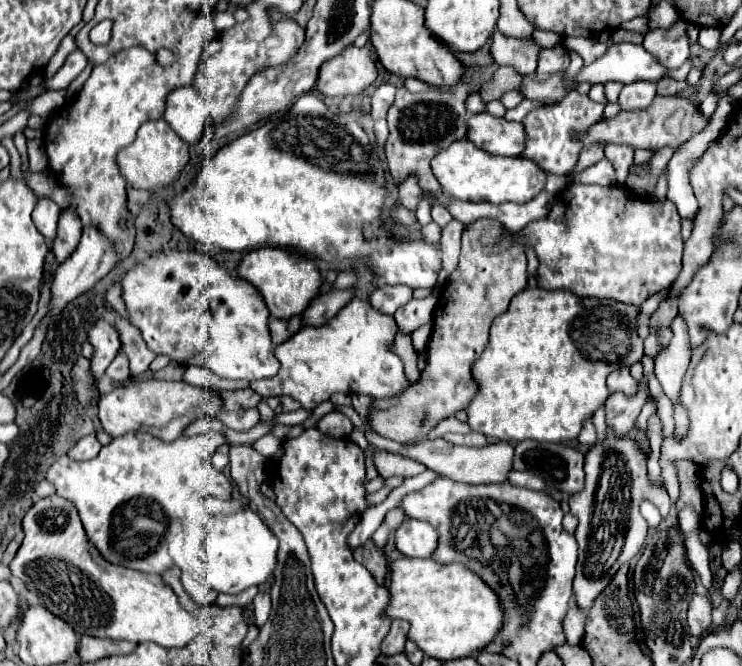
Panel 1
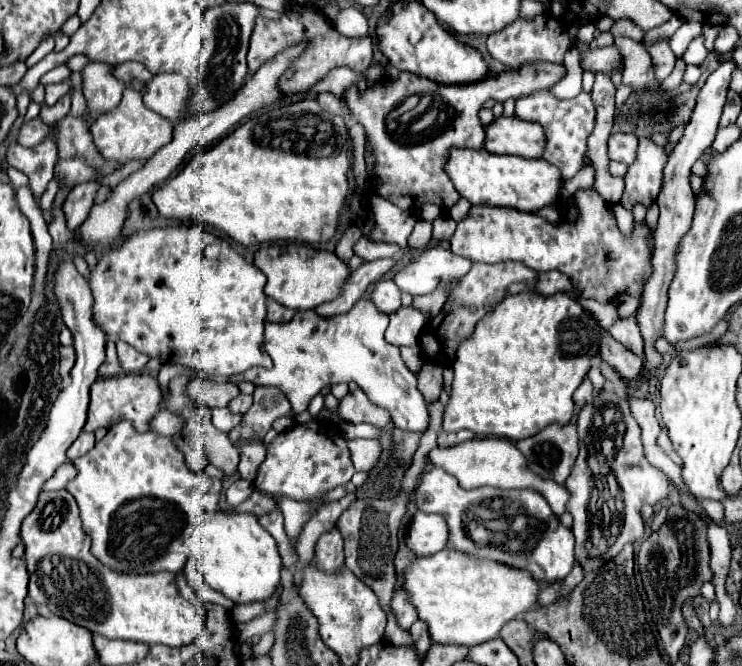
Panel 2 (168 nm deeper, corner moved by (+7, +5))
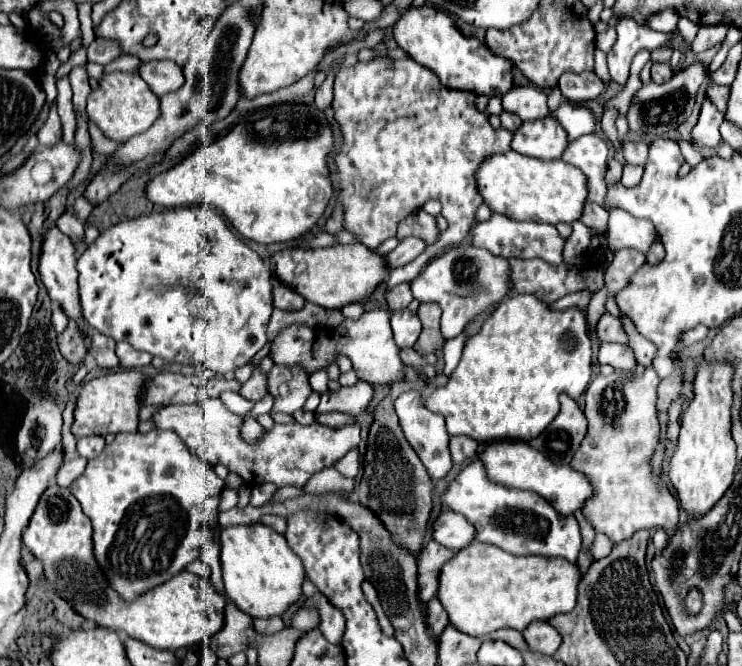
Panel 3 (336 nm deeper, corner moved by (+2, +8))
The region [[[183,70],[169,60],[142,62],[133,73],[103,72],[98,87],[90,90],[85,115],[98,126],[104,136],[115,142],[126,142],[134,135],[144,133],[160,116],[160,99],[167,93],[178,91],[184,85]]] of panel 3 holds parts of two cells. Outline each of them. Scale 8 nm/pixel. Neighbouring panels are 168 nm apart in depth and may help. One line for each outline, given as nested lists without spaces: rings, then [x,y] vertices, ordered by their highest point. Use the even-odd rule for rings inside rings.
[[[169,60],[142,62],[136,71],[158,97],[178,91],[185,82],[183,70]]]
[[[103,72],[98,87],[90,90],[85,115],[98,126],[104,136],[115,142],[126,142],[134,135],[144,133],[160,116],[160,99],[137,73]]]

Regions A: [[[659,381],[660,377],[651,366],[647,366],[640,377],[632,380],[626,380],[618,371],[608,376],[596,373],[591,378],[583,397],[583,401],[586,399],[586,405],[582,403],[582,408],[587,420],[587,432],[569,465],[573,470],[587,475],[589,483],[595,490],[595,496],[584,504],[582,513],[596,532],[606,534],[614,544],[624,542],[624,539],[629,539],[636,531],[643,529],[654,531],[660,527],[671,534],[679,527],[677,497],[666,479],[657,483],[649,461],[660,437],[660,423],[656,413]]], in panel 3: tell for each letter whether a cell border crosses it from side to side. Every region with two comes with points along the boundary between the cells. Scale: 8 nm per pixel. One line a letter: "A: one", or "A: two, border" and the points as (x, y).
A: one

